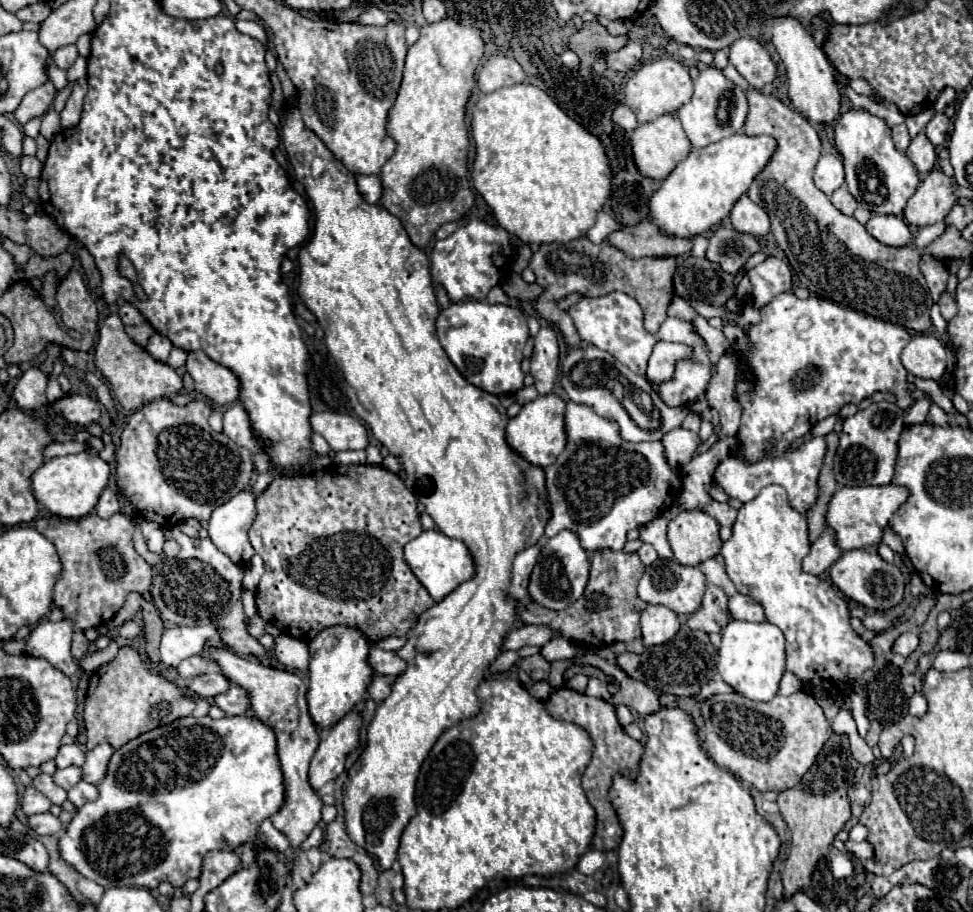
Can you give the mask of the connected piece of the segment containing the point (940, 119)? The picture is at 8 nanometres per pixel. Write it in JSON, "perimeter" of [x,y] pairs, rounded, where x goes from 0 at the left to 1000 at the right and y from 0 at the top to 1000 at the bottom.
{"perimeter":[[[962,125],[954,138],[952,138],[952,149],[960,160],[966,160],[972,156],[974,149],[974,140],[976,140],[976,132],[972,125]]]}

